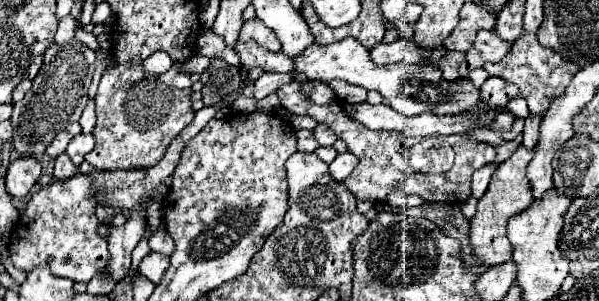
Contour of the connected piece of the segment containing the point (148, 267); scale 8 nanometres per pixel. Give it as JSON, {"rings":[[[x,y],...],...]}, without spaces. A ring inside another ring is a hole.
{"rings":[[[150,252],[148,256],[142,258],[140,262],[140,274],[146,276],[150,282],[158,284],[162,274],[166,272],[166,266],[170,264],[170,258],[168,256],[162,256],[162,254],[156,254],[156,252]]]}

